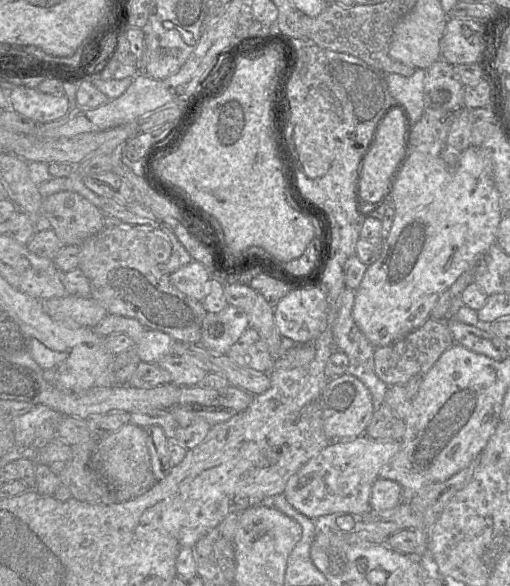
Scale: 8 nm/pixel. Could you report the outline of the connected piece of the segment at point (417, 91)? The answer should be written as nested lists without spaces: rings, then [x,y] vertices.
[[[415,69],[412,79],[388,78],[389,90],[393,97],[391,102],[404,104],[413,124],[420,120],[424,112],[425,71]]]

